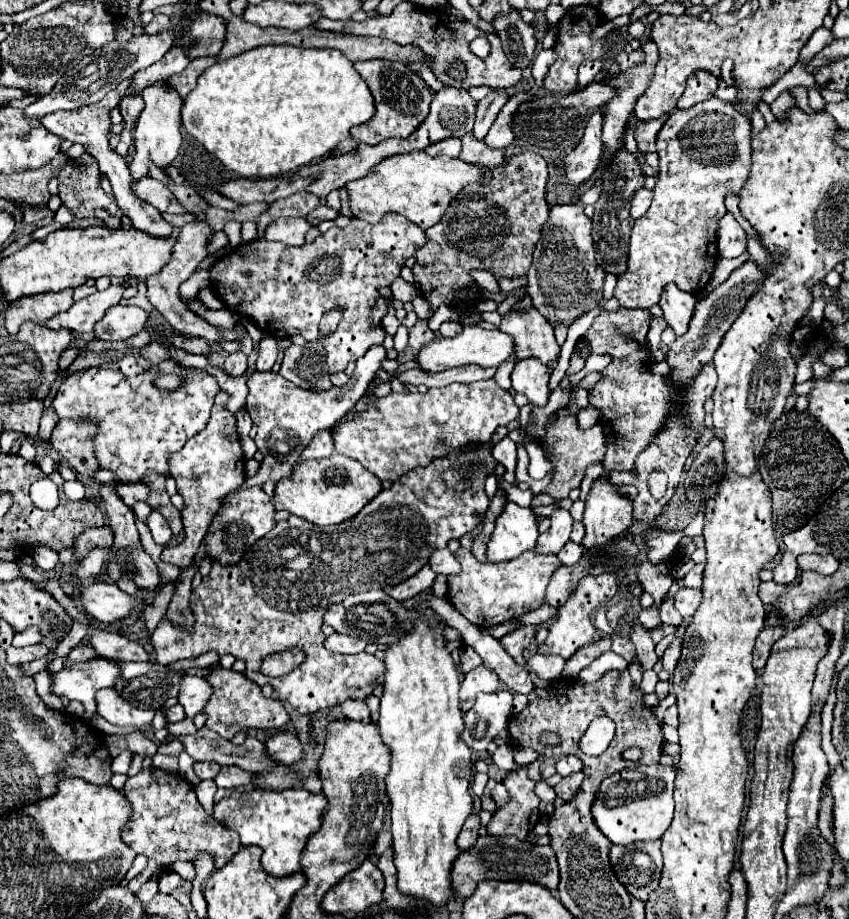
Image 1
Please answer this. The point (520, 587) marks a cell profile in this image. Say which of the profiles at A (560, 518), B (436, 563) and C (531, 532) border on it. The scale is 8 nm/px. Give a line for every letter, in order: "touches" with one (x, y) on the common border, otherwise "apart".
A: touches (544, 554)
B: touches (459, 565)
C: touches (511, 559)

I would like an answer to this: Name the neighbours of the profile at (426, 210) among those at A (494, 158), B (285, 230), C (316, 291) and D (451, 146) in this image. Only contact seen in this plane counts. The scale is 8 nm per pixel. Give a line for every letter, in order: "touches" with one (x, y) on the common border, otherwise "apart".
A: touches (469, 163)
B: apart
C: touches (389, 214)
D: touches (439, 155)

